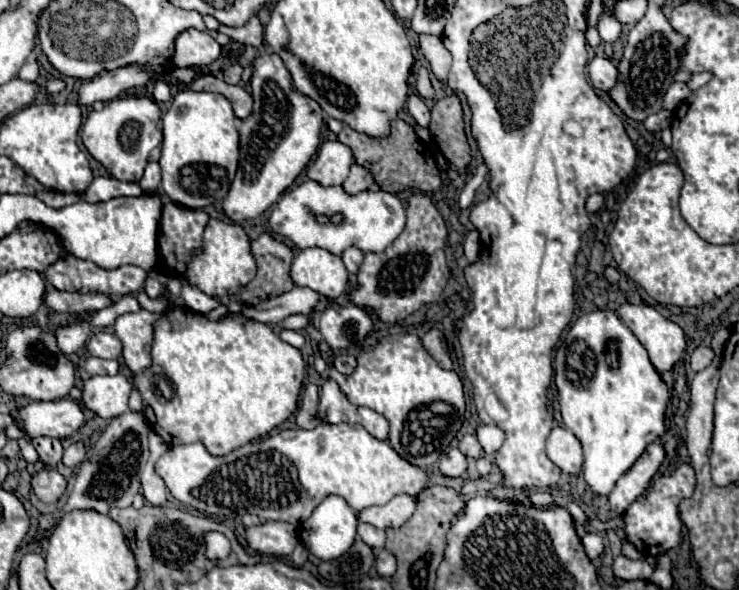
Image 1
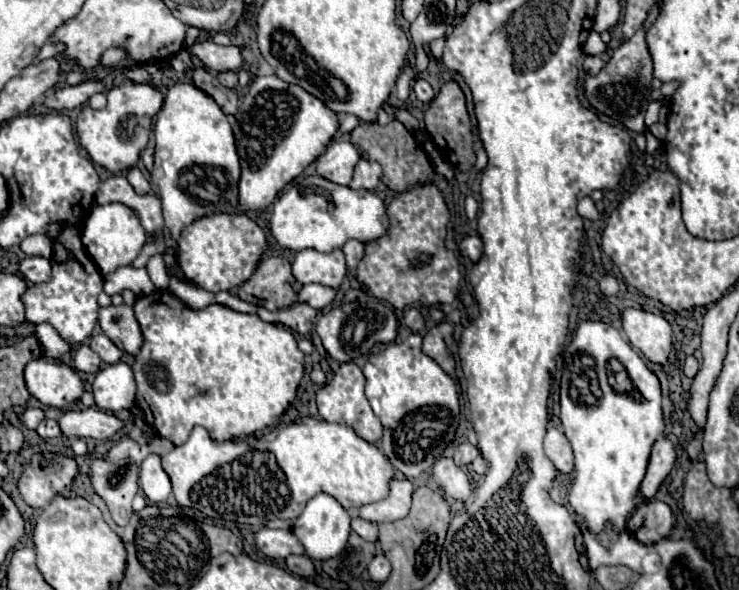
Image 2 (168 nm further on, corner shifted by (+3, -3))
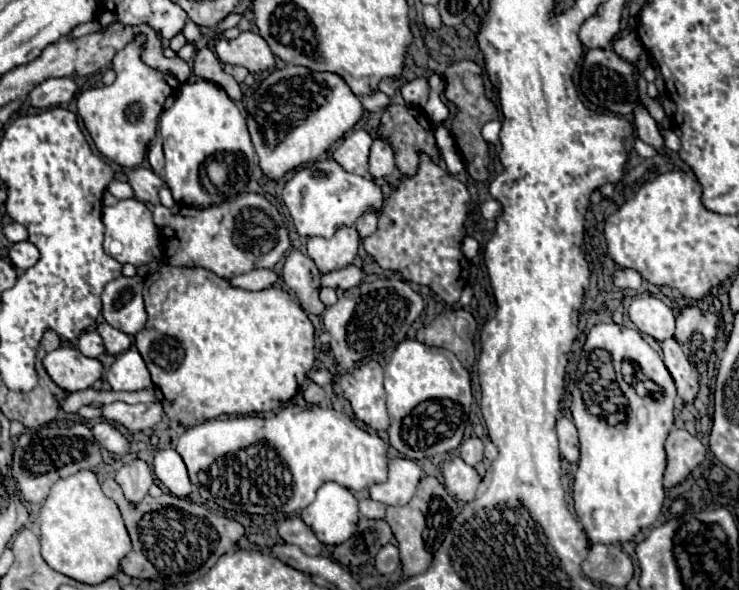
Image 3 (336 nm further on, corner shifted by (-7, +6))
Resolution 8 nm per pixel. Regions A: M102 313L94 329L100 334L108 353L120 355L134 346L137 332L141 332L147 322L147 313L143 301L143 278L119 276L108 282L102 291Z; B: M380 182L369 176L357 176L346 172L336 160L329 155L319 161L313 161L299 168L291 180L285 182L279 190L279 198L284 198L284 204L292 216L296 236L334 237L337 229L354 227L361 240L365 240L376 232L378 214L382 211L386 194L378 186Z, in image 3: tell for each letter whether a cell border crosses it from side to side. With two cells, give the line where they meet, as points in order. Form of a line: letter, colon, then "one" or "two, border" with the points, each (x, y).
A: two, border (100, 319), (118, 327), (133, 338)
B: two, border (377, 214), (366, 211), (355, 221), (354, 226)

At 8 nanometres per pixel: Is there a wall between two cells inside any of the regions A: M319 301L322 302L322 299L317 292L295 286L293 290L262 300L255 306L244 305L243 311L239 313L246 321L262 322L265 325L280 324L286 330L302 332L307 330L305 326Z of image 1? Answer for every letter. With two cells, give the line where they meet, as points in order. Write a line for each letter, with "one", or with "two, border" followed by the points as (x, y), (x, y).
A: two, border (309, 318), (300, 313), (293, 313), (279, 323)

